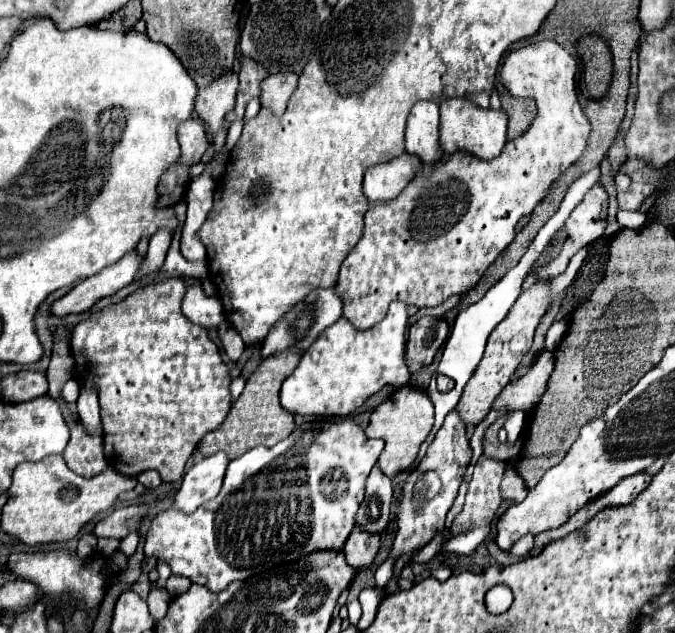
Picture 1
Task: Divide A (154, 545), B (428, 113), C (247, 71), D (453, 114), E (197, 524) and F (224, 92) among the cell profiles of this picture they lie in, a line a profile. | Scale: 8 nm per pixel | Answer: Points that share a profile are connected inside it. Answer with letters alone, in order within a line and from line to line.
A E
B
C
D
F

